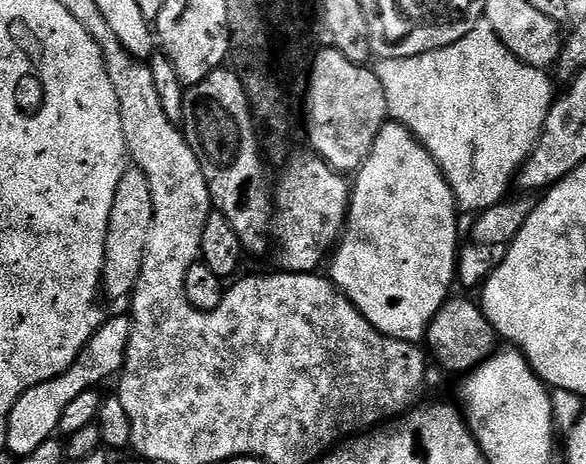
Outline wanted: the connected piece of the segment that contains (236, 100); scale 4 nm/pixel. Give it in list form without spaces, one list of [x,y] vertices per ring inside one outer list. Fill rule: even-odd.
[[[224,67],[213,71],[209,75],[205,75],[205,79],[201,79],[201,83],[190,86],[183,95],[183,120],[181,122],[183,136],[186,137],[189,147],[193,151],[193,155],[197,155],[197,163],[201,163],[201,171],[207,180],[207,186],[211,192],[211,204],[218,212],[225,215],[225,219],[229,219],[229,223],[233,223],[233,231],[237,231],[237,235],[241,239],[244,250],[248,254],[251,253],[267,253],[271,252],[271,257],[276,261],[280,270],[289,273],[315,273],[318,265],[322,263],[323,256],[325,258],[334,250],[338,240],[343,236],[345,222],[347,219],[347,211],[351,203],[352,186],[349,184],[348,178],[344,174],[338,173],[332,165],[327,164],[322,157],[318,155],[310,155],[311,157],[295,157],[287,165],[287,170],[279,177],[279,182],[275,185],[275,194],[271,194],[271,189],[267,186],[267,169],[263,166],[263,157],[259,154],[259,141],[255,138],[255,130],[257,125],[252,120],[252,109],[250,101],[247,98],[245,87],[234,68]]]

